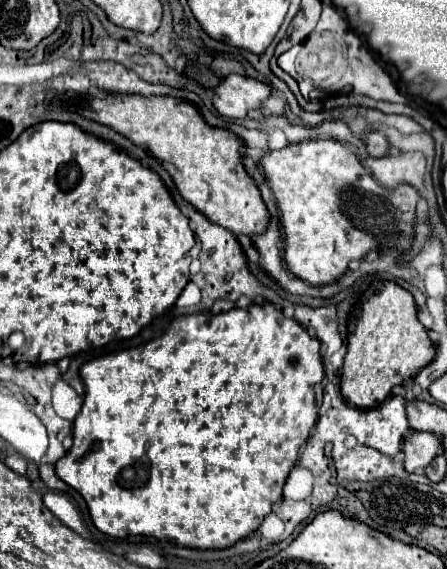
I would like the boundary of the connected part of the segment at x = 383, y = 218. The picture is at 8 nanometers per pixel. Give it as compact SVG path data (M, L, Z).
M332 139L296 143L280 151L264 153L260 165L282 213L286 265L296 277L300 277L308 285L322 287L328 283L336 283L346 271L350 271L352 261L362 261L372 251L382 253L390 249L398 255L406 255L412 251L416 229L416 203L420 199L418 191L412 185L398 185L396 189L386 189L378 185L358 161L358 157L348 147L344 147L344 143Z

